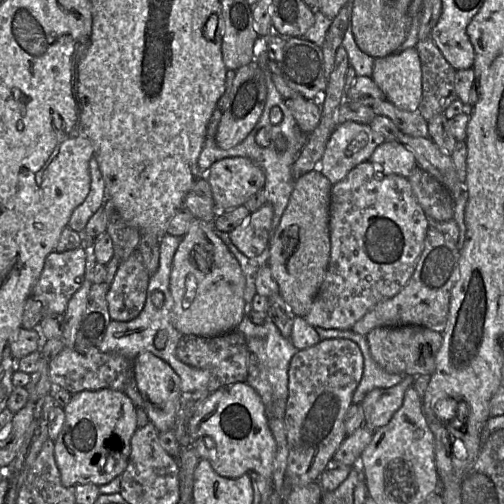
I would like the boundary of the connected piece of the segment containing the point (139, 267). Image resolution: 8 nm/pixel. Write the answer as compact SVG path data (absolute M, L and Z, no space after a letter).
M139 250L120 263L106 296L112 320L131 321L141 313L146 303L149 280L150 275Z

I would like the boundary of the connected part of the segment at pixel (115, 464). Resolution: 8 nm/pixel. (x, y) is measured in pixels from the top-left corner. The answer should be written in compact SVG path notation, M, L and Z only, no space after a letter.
M100 389L72 394L64 409L65 422L54 441L54 457L65 487L105 485L126 469L131 453L131 438L137 427L136 407L123 392Z

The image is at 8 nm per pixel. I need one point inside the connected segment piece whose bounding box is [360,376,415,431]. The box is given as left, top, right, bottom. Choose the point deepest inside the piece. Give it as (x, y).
(379, 405)

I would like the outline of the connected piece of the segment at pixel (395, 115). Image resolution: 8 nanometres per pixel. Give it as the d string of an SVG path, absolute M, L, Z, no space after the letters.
M386 99L375 102L371 107L376 115L389 118L403 134L413 137L429 137L428 121L418 111L399 109Z

